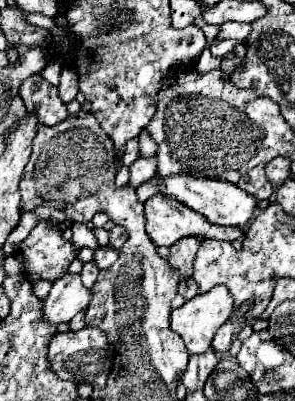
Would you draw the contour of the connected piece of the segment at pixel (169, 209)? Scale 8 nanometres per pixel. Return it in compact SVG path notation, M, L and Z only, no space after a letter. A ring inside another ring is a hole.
M156 194L156 196L148 198L144 202L144 206L146 206L146 232L156 246L172 246L180 238L192 236L192 234L208 236L208 238L216 238L216 240L226 240L226 242L234 242L234 240L244 236L244 232L238 230L238 228L224 228L224 226L210 224L202 214L196 214L194 210L188 210L188 206L184 206L182 202L178 204L174 198L160 198Z

